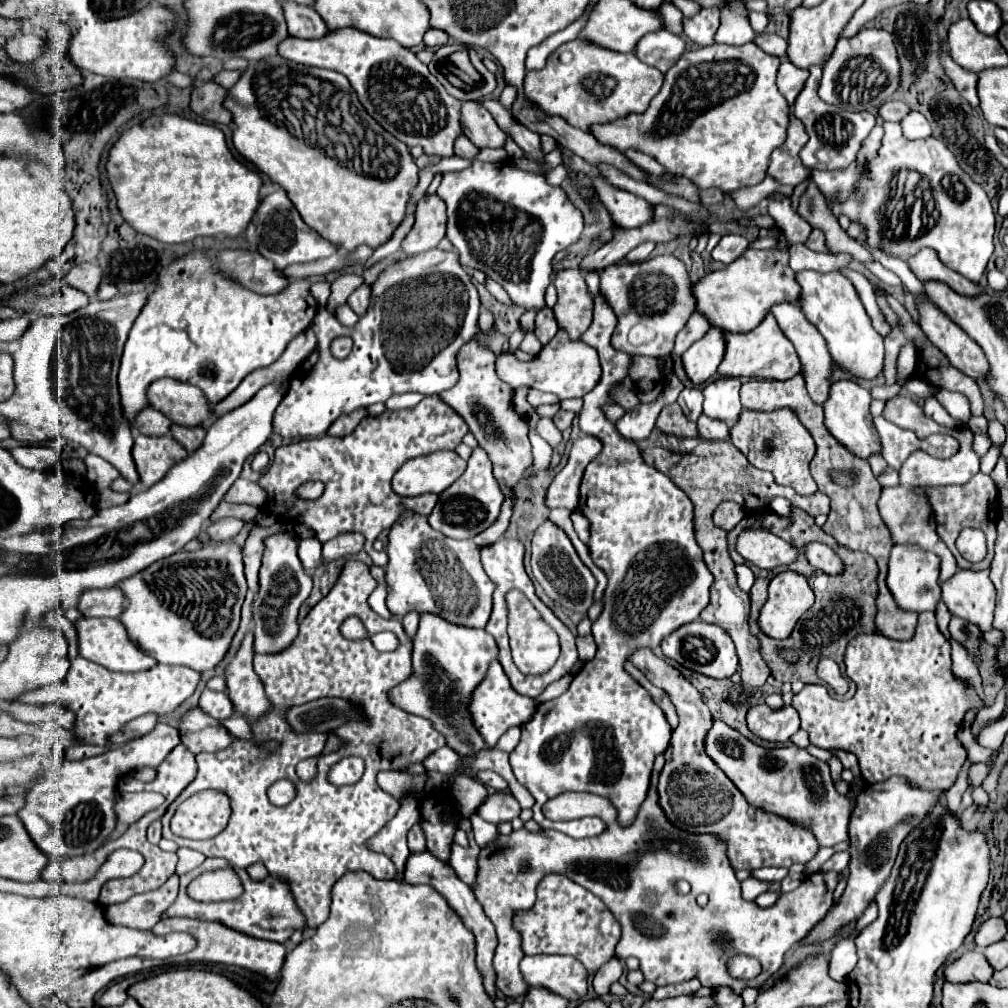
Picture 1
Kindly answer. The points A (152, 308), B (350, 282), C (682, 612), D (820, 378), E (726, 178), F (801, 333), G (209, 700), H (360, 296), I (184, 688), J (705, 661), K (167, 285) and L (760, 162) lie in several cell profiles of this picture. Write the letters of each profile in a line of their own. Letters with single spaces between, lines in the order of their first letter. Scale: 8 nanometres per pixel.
A K
B
C
D F
E L
G
H
I
J

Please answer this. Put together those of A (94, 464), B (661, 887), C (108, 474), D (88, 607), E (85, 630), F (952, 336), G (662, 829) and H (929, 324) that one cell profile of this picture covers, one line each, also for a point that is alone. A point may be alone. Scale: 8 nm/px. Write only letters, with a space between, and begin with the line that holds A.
A C
B G
D
E
F H

